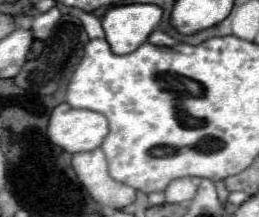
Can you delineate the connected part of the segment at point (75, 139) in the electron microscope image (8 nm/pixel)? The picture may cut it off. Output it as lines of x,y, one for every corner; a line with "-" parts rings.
58,104
52,110
48,138
70,154
98,148
108,134
108,120
92,110
78,110

